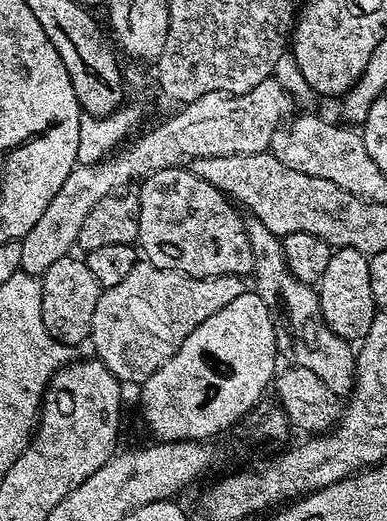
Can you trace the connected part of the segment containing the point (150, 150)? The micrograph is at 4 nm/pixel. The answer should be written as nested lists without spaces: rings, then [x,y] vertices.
[[[273,77],[240,95],[227,95],[224,91],[204,93],[204,97],[196,97],[196,101],[179,106],[171,119],[164,120],[159,127],[151,126],[113,157],[106,157],[96,164],[75,166],[74,171],[68,173],[68,181],[64,181],[56,197],[52,197],[48,209],[44,209],[40,221],[36,221],[20,240],[22,270],[40,277],[48,265],[71,254],[78,242],[80,225],[84,225],[88,218],[88,209],[92,209],[96,201],[129,188],[126,186],[133,179],[138,181],[160,169],[177,167],[183,161],[200,157],[247,155],[269,150],[271,137],[293,114],[292,109],[291,96]]]

